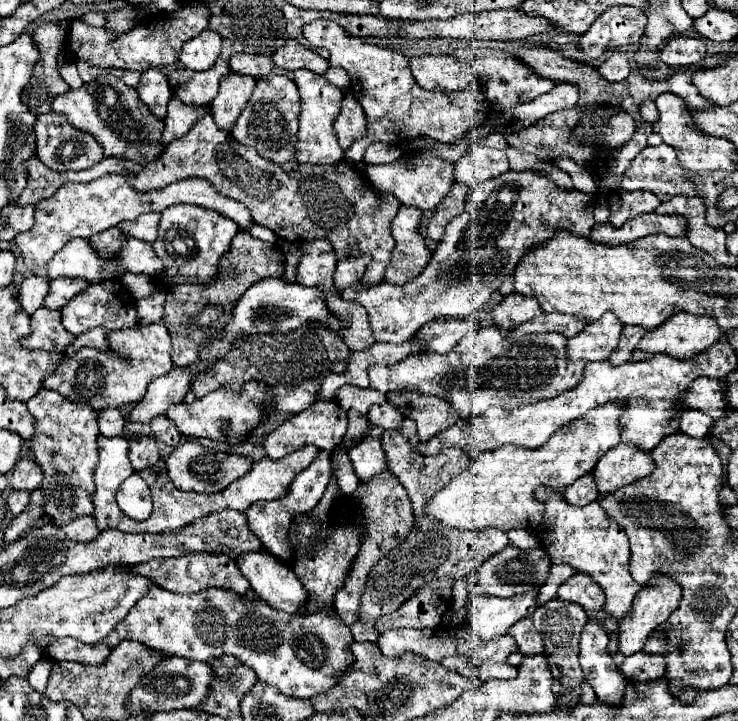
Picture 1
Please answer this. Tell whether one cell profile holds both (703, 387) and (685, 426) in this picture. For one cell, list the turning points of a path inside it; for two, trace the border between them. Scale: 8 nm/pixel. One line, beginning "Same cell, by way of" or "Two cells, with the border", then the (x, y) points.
Two cells, with the border (685, 409), (695, 408), (701, 410), (702, 412), (708, 413), (708, 416), (711, 416), (711, 419), (714, 419), (715, 421)

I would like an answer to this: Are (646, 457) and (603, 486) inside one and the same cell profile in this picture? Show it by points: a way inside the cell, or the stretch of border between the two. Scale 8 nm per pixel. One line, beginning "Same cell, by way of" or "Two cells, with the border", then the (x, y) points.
Same cell, by way of (622, 471), (614, 481)

